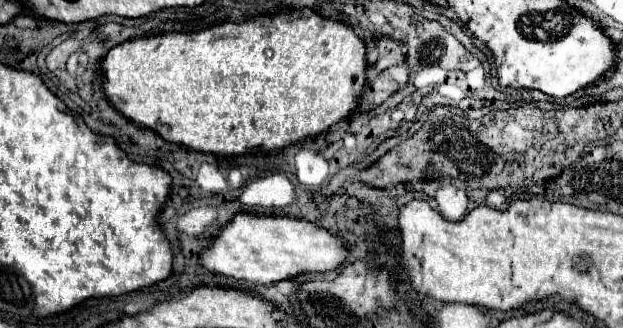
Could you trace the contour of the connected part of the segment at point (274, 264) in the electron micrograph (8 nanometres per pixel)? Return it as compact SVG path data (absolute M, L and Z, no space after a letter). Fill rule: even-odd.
M235 213L233 219L221 227L211 245L199 255L199 263L217 275L229 279L249 281L257 285L269 285L281 279L289 279L299 273L325 273L341 265L347 257L345 243L305 219L293 217L261 217L251 213Z

